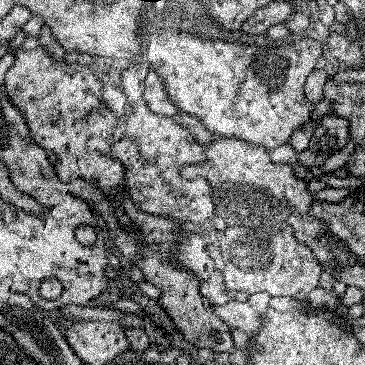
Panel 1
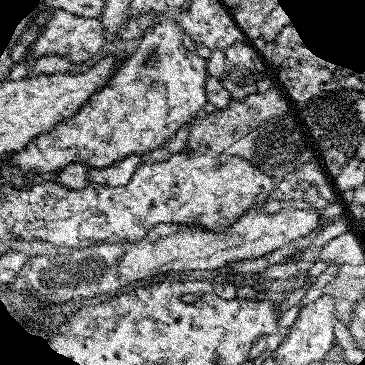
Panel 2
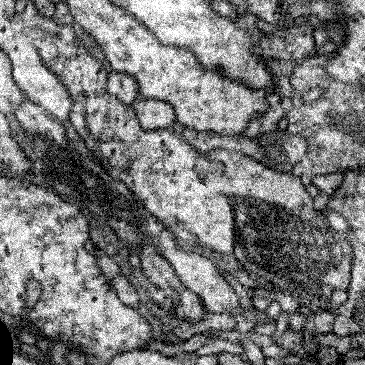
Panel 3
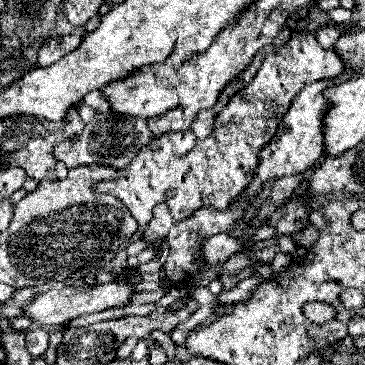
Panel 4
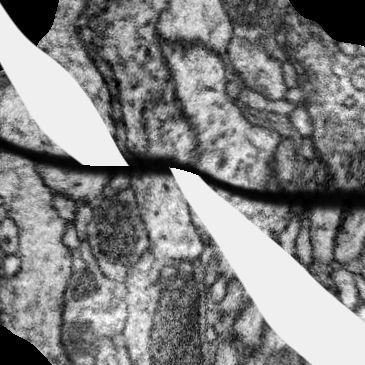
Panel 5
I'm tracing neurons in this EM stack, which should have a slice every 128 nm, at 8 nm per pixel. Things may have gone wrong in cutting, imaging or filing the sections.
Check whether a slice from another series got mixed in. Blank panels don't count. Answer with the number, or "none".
none

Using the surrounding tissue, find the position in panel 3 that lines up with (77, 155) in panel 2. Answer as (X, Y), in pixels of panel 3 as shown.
(134, 70)

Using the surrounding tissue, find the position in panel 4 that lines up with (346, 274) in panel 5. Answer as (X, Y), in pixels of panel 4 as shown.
(129, 354)

